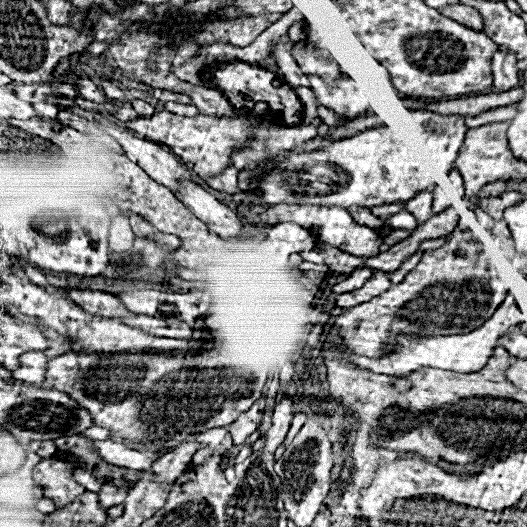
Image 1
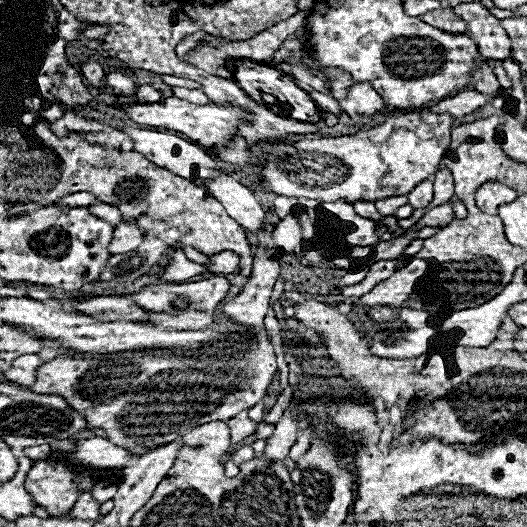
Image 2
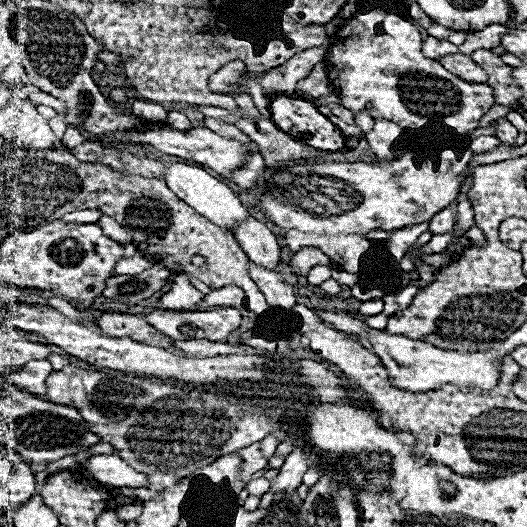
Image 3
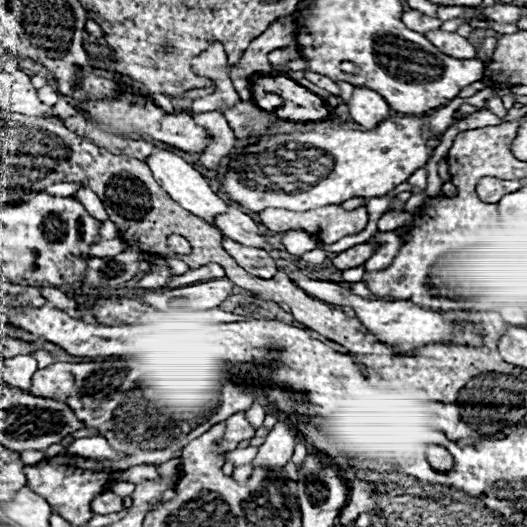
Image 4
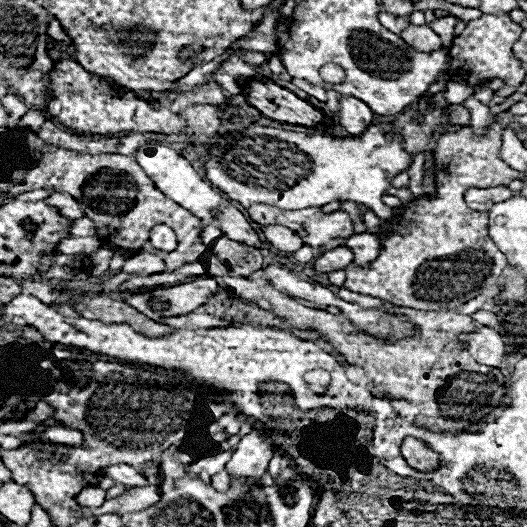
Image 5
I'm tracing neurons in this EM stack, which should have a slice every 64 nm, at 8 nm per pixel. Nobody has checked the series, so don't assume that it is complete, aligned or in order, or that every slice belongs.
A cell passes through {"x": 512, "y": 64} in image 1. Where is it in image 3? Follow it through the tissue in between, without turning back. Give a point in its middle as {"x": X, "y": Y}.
{"x": 506, "y": 132}

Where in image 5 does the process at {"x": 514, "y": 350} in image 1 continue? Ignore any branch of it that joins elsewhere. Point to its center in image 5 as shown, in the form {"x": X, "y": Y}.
{"x": 486, "y": 318}

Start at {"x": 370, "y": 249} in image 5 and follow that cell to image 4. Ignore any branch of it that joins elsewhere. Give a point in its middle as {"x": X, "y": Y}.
{"x": 387, "y": 243}

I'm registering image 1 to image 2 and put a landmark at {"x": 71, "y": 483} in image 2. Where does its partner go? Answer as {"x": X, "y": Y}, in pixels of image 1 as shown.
{"x": 79, "y": 480}

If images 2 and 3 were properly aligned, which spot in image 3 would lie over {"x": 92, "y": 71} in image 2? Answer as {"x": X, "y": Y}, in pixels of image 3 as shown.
{"x": 119, "y": 98}

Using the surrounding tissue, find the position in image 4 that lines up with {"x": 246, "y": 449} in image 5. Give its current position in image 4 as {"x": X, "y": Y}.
{"x": 268, "y": 445}

